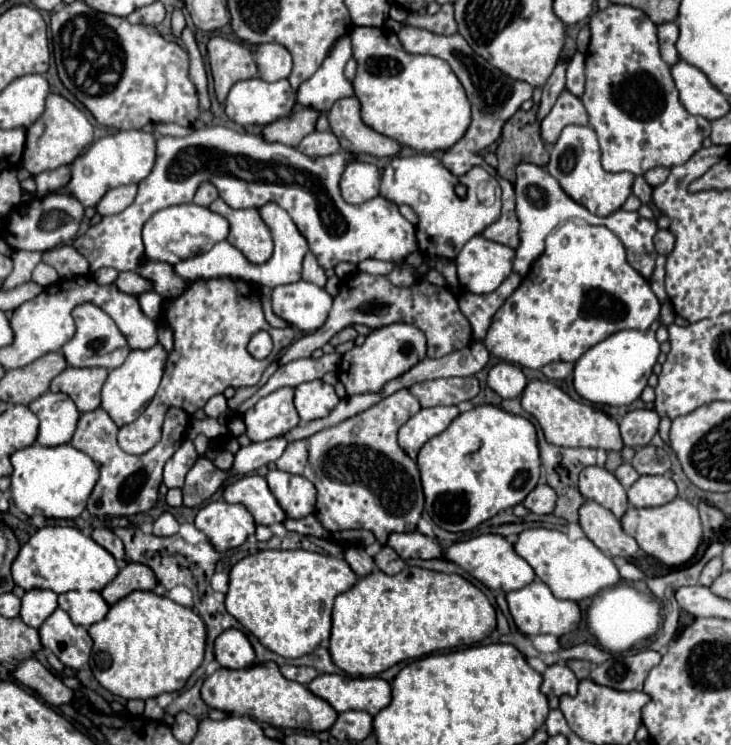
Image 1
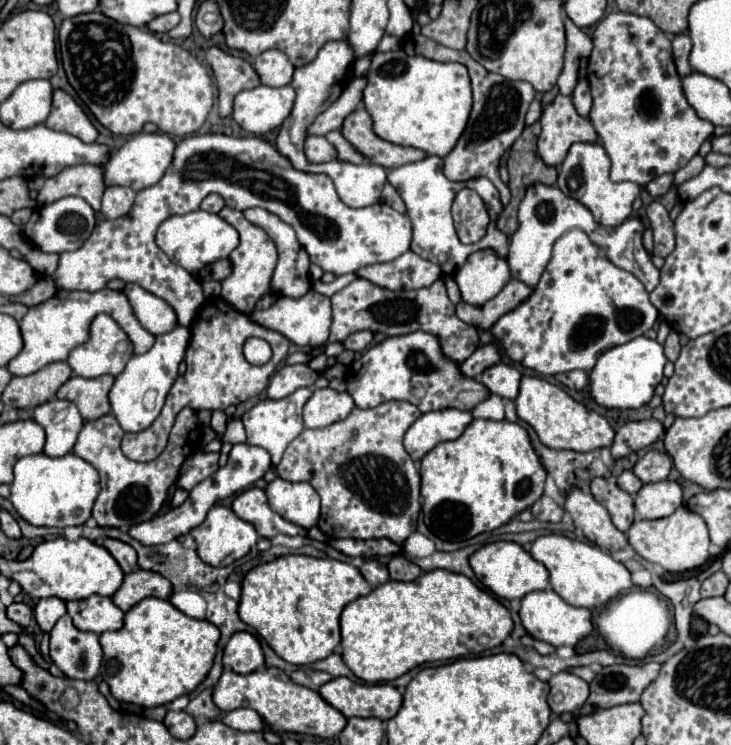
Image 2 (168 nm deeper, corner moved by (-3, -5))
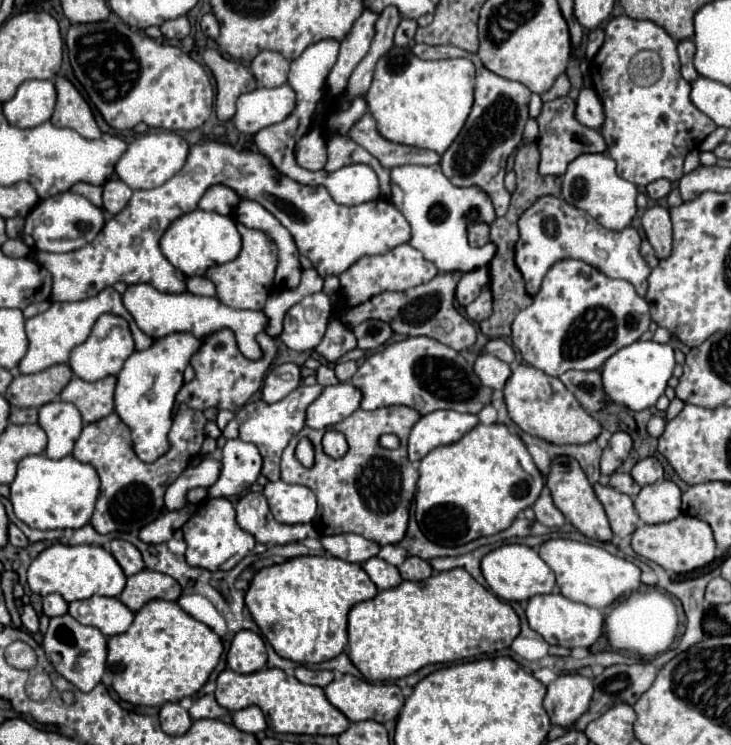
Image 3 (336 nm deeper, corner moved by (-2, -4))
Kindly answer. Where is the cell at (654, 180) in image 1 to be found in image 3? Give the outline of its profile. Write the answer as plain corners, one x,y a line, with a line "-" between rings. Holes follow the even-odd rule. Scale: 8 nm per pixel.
657,179
647,185
647,195
655,201
661,197
667,197
669,191
671,191
671,181
667,181
667,179

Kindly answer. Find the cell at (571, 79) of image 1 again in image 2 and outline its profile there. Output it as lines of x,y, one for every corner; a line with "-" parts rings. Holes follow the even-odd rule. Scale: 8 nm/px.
580,78
578,80
578,84
574,88
574,94
572,94
572,100
576,104
576,110
582,116
588,116
590,106
592,106
592,96
590,96
590,86
588,86
588,80
586,78

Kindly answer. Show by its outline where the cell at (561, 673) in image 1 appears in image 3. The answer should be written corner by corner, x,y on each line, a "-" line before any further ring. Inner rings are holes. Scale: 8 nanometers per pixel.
563,673
547,687
543,707
553,725
571,727
587,709
593,697
593,681
577,673

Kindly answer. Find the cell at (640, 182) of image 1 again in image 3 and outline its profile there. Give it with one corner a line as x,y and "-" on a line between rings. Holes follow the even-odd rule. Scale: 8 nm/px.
653,205
645,211
643,219
641,219
643,231
647,235
647,241
651,243
651,247
657,253
657,259
665,259
671,253
671,219
669,219
669,211

